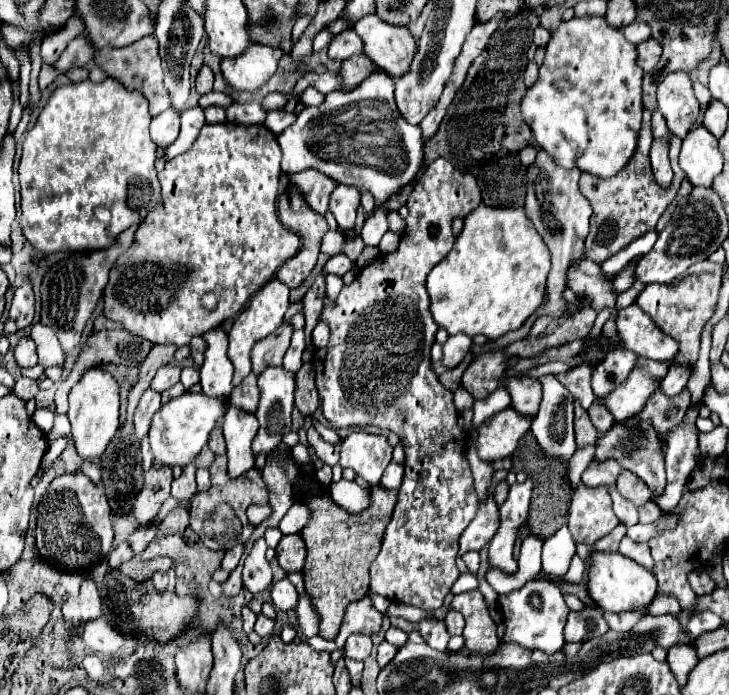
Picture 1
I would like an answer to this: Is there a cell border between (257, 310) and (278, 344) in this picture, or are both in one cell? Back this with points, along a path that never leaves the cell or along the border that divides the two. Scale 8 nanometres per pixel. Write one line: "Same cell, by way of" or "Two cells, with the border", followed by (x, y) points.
Two cells, with the border (251, 373), (251, 351), (254, 344), (276, 332), (284, 321)

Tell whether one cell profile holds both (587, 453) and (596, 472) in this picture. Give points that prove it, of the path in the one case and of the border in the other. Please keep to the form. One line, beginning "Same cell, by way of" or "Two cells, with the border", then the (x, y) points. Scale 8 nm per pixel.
Two cells, with the border (581, 483), (582, 474), (584, 473), (586, 468), (588, 468), (592, 460), (594, 460), (595, 458)

